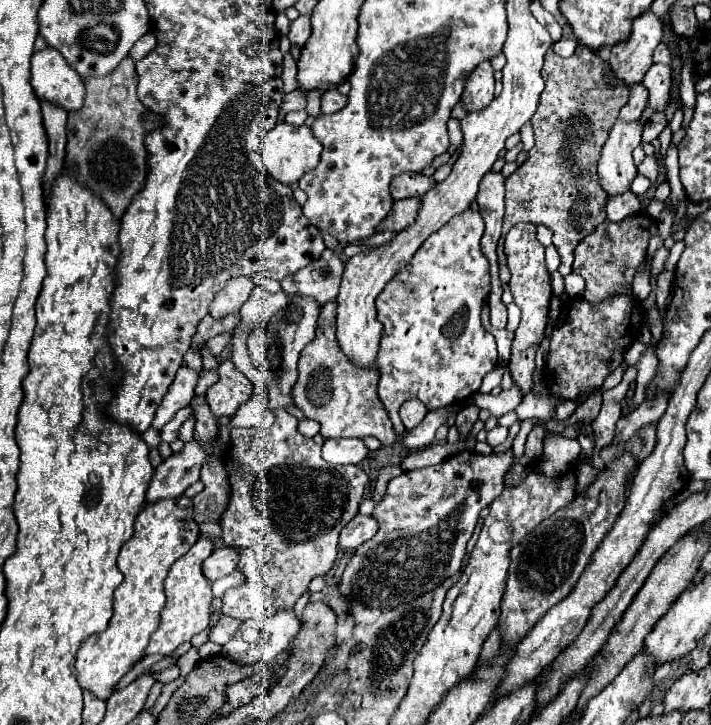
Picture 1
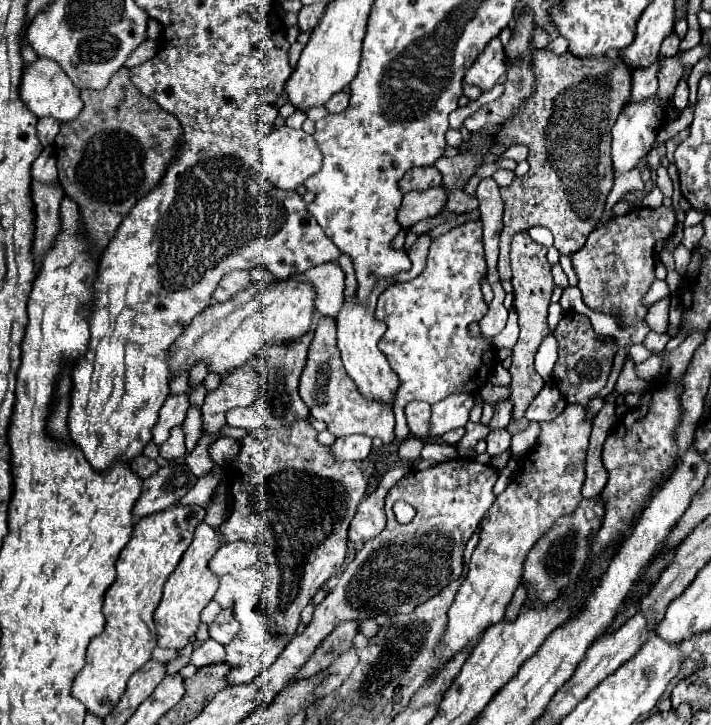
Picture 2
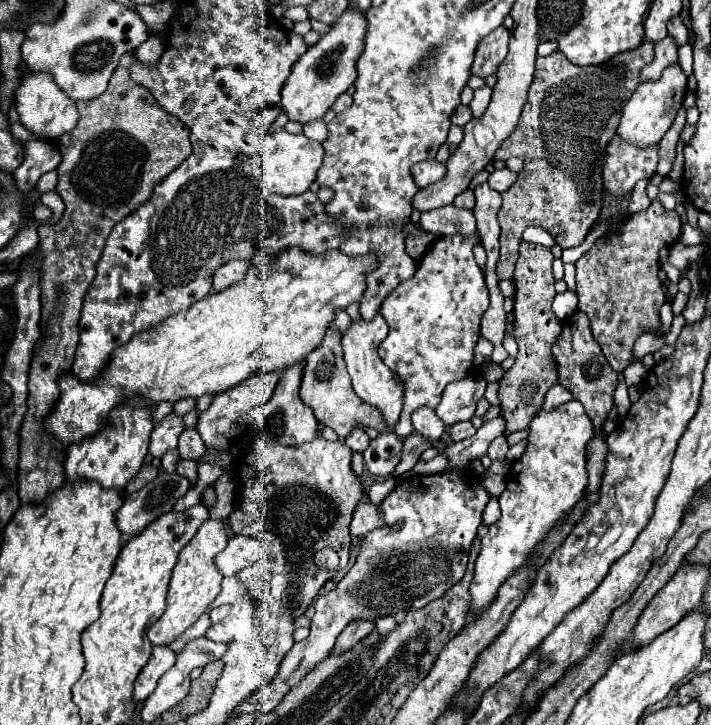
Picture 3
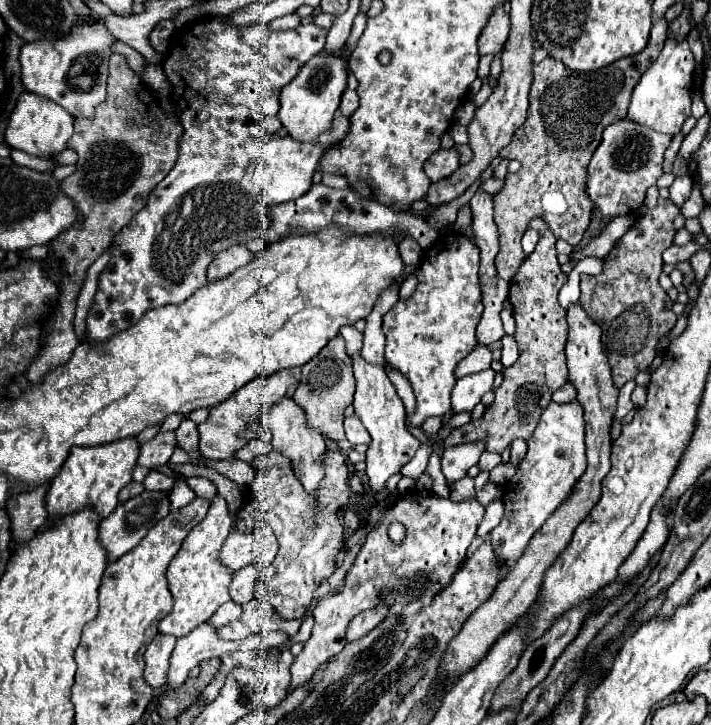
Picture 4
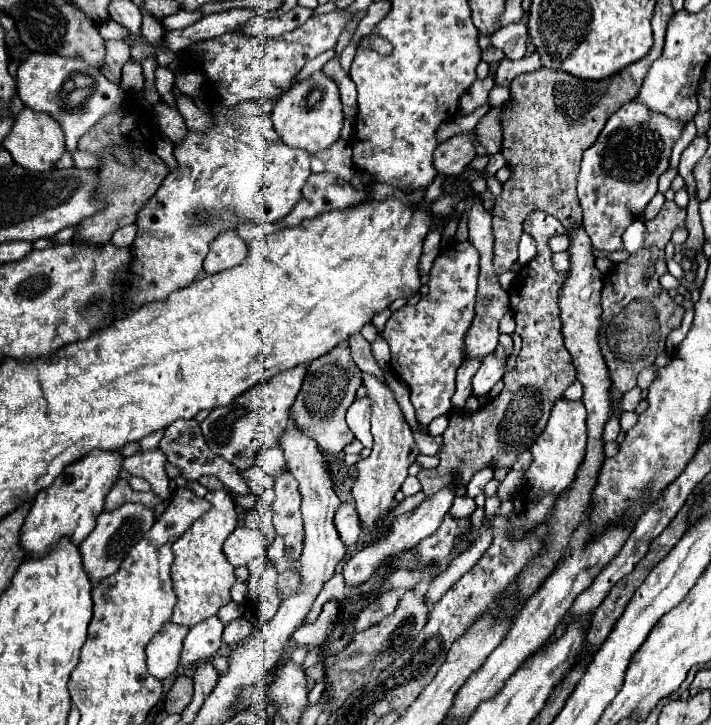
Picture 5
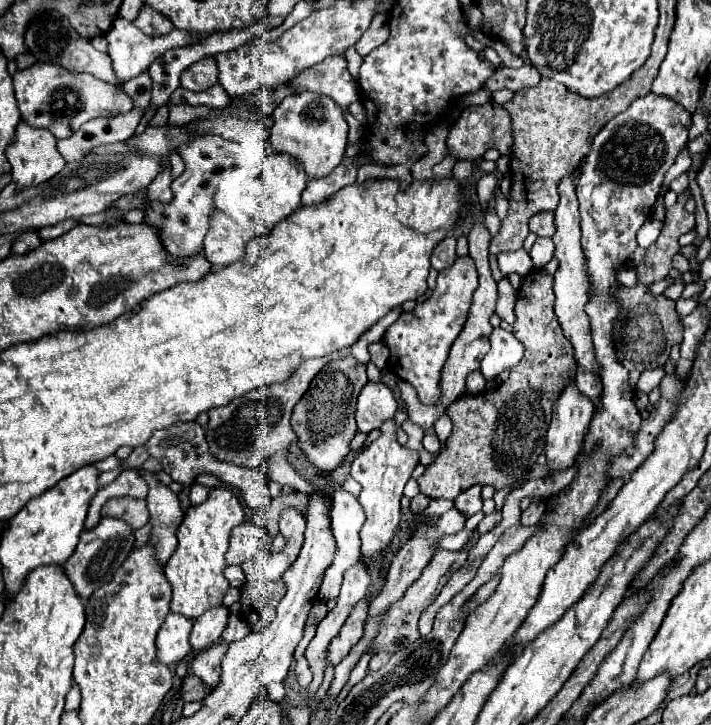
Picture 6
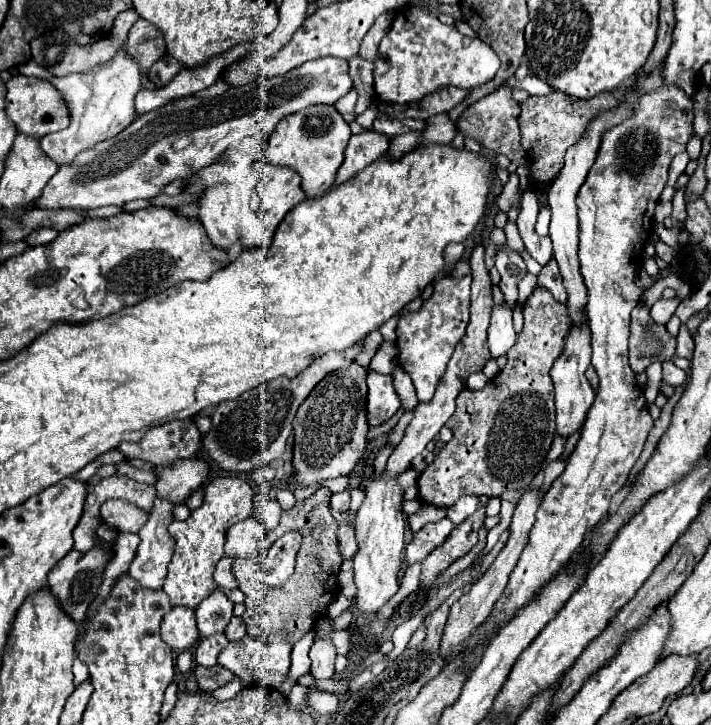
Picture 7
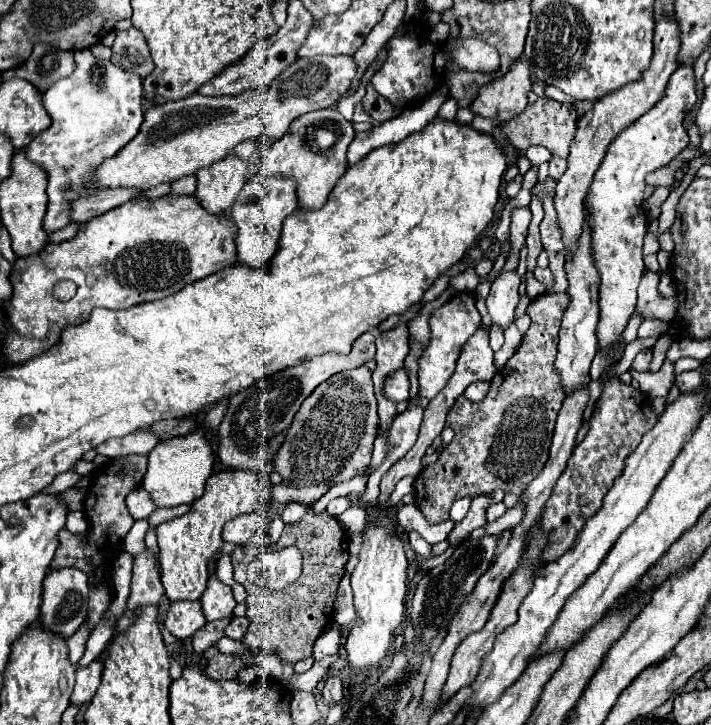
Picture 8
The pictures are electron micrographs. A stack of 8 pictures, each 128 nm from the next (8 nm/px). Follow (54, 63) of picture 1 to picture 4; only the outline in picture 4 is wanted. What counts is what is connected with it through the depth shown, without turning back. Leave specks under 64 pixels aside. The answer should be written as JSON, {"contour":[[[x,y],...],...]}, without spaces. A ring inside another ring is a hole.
{"contour":[[[22,92],[6,128],[6,142],[8,146],[22,150],[26,154],[32,154],[38,158],[52,158],[68,146],[68,140],[74,132],[72,124],[74,124],[74,118],[52,100],[36,96],[32,92]]]}

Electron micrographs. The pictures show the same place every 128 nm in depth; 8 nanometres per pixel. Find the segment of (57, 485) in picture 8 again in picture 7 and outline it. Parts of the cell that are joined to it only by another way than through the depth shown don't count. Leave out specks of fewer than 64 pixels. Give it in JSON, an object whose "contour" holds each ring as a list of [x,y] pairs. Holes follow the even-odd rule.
{"contour":[[[90,462],[90,464],[86,464],[86,466],[84,466],[80,472],[76,472],[72,478],[74,478],[74,480],[80,480],[80,482],[88,482],[88,480],[90,480],[90,478],[96,474],[98,466],[100,466],[98,462]]]}

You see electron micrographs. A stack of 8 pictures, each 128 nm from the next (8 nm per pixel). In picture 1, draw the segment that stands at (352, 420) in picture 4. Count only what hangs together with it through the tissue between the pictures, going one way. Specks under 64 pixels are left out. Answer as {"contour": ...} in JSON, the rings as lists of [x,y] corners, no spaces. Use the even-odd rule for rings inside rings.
{"contour":[[[360,438],[326,440],[322,444],[322,458],[330,464],[358,464],[368,456],[368,446]]]}

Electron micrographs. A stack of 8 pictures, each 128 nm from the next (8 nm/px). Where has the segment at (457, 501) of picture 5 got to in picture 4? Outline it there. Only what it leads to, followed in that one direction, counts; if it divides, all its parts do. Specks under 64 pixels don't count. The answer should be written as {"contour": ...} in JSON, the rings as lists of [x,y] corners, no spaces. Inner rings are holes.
{"contour":[[[462,478],[462,480],[454,482],[452,488],[450,488],[450,496],[452,496],[452,500],[458,500],[458,502],[462,502],[462,500],[474,500],[476,498],[474,480],[472,478]]]}

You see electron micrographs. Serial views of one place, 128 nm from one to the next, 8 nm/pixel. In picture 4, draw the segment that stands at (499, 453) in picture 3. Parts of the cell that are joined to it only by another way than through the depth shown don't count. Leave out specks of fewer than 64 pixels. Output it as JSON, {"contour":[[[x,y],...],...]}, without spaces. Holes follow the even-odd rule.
{"contour":[[[484,452],[480,456],[480,462],[478,462],[478,468],[480,472],[490,472],[494,466],[500,464],[500,456],[496,452]]]}

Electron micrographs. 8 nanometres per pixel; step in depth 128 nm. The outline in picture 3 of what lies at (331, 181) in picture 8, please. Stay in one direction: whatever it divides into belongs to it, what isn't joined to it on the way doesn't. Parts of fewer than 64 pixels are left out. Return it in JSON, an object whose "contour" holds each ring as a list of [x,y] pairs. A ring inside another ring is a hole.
{"contour":[[[346,10],[342,18],[338,18],[332,26],[330,32],[326,32],[318,44],[310,46],[306,56],[302,56],[294,68],[292,74],[288,76],[284,88],[282,88],[282,110],[288,114],[290,120],[300,122],[300,124],[308,124],[312,120],[322,120],[324,114],[330,110],[330,106],[336,102],[336,98],[340,94],[344,94],[356,80],[356,60],[362,52],[362,44],[364,44],[364,34],[366,34],[366,18],[358,12],[358,10]]]}

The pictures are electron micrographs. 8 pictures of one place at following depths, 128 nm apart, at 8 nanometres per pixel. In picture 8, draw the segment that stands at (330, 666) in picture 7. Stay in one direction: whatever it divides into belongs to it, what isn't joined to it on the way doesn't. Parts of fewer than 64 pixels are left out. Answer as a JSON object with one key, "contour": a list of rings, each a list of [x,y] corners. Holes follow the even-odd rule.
{"contour":[[[328,676],[322,688],[322,702],[326,706],[334,706],[344,698],[344,684],[338,676]]]}

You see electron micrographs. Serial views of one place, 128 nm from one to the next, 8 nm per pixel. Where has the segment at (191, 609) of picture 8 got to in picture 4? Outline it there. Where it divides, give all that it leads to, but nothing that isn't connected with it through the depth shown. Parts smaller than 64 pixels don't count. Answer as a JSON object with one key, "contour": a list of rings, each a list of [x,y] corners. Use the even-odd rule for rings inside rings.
{"contour":[[[158,634],[146,648],[144,660],[146,660],[146,670],[144,670],[144,680],[152,686],[164,686],[166,684],[166,672],[170,668],[170,656],[176,644],[176,636],[166,636]]]}

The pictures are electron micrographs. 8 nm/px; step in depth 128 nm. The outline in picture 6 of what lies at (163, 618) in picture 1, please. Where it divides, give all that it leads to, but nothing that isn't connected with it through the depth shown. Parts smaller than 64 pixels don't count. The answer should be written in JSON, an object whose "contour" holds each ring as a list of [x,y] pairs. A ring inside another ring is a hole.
{"contour":[[[226,484],[212,488],[204,504],[192,506],[186,512],[178,528],[178,548],[164,566],[166,580],[172,586],[172,602],[170,602],[172,612],[198,618],[208,608],[222,604],[222,596],[228,590],[228,582],[222,576],[222,570],[226,568],[224,554],[228,552],[232,528],[242,524],[244,518],[246,514],[240,504],[238,490]]]}

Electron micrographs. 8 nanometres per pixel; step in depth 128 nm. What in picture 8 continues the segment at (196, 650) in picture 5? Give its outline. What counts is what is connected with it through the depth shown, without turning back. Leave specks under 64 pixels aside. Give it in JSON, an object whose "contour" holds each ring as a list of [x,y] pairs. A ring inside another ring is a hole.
{"contour":[[[216,576],[208,580],[208,588],[204,596],[200,598],[202,610],[208,622],[220,620],[224,616],[232,616],[232,610],[236,606],[236,600],[232,596],[232,588],[228,584],[222,584]]]}

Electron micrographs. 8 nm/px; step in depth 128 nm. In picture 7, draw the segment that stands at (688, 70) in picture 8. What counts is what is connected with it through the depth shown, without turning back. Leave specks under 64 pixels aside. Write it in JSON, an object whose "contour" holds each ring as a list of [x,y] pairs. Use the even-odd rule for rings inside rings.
{"contour":[[[664,84],[640,102],[642,104],[638,104],[632,118],[604,134],[598,158],[576,198],[580,216],[580,264],[588,288],[586,310],[592,330],[592,366],[600,378],[598,394],[566,470],[552,482],[536,512],[530,542],[510,574],[502,598],[496,602],[492,616],[462,644],[462,648],[474,648],[476,644],[486,642],[492,632],[506,624],[518,608],[528,604],[562,564],[576,554],[586,532],[608,516],[612,496],[626,484],[630,470],[654,428],[644,392],[638,388],[628,364],[630,312],[642,298],[642,290],[634,280],[642,266],[644,244],[654,228],[654,206],[666,184],[670,162],[676,154],[686,150],[688,140],[694,136],[694,112],[692,100],[682,88],[672,84]]]}

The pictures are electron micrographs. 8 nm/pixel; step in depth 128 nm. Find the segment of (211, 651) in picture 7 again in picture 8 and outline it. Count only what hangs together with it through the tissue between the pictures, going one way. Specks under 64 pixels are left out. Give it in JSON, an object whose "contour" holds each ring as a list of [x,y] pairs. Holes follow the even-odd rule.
{"contour":[[[226,618],[226,620],[214,620],[214,622],[208,622],[204,624],[192,638],[192,646],[196,652],[204,652],[206,648],[210,648],[216,640],[220,640],[224,636],[224,628],[226,624],[230,624],[232,618]]]}

